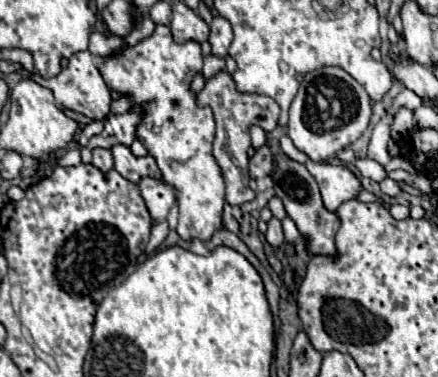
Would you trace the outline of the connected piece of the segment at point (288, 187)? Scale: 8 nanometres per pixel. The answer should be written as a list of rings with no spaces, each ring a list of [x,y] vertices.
[[[275,154],[273,156],[273,188],[275,188],[275,196],[283,202],[287,216],[297,224],[299,232],[309,238],[309,252],[311,254],[329,254],[335,256],[335,232],[339,228],[339,220],[335,212],[325,210],[323,202],[321,202],[321,194],[319,194],[319,186],[315,182],[315,178],[307,172],[305,164],[291,160],[287,154]]]

